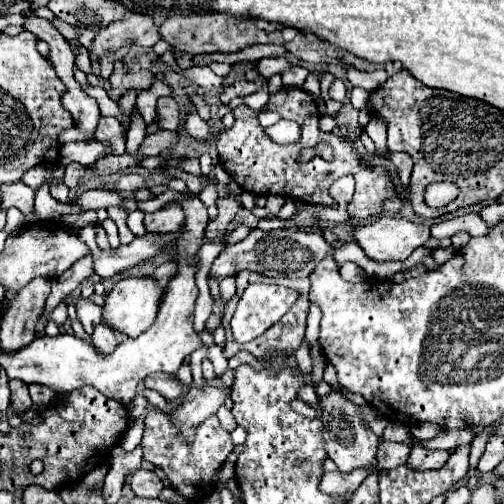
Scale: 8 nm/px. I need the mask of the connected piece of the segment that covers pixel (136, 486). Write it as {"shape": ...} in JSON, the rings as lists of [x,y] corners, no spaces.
{"shape":[[[138,469],[138,471],[134,471],[134,475],[130,479],[130,487],[132,487],[134,495],[138,495],[138,497],[158,497],[158,493],[162,491],[164,485],[154,471]]]}

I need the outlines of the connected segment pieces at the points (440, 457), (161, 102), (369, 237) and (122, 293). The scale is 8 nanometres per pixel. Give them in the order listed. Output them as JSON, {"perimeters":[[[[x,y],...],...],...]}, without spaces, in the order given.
{"perimeters":[[[[420,441],[412,445],[412,453],[408,457],[408,467],[412,469],[440,469],[446,459],[450,457],[450,451],[430,451]]],[[[174,97],[158,99],[158,119],[162,129],[178,129],[180,127],[180,107]]],[[[380,217],[372,225],[358,227],[354,239],[370,259],[404,261],[416,247],[430,239],[430,227],[404,217]]],[[[126,277],[118,281],[114,289],[108,293],[104,305],[104,321],[110,327],[120,329],[128,337],[136,337],[138,333],[144,333],[154,323],[164,291],[166,289],[154,277]]]]}

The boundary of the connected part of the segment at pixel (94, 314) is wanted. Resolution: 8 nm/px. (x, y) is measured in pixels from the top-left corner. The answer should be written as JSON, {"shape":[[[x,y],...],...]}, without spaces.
{"shape":[[[78,299],[76,301],[76,315],[78,315],[84,331],[88,335],[92,335],[94,327],[102,321],[102,307],[98,307],[96,303],[92,303],[88,299]]]}

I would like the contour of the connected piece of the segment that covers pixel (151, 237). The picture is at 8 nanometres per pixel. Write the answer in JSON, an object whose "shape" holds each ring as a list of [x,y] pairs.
{"shape":[[[88,225],[78,231],[78,237],[90,245],[90,251],[94,255],[94,271],[100,277],[112,277],[120,271],[126,271],[146,259],[152,259],[162,249],[172,247],[178,241],[178,233],[146,233],[142,237],[136,237],[128,245],[120,245],[118,249],[106,249],[100,251],[94,241],[94,227]]]}

